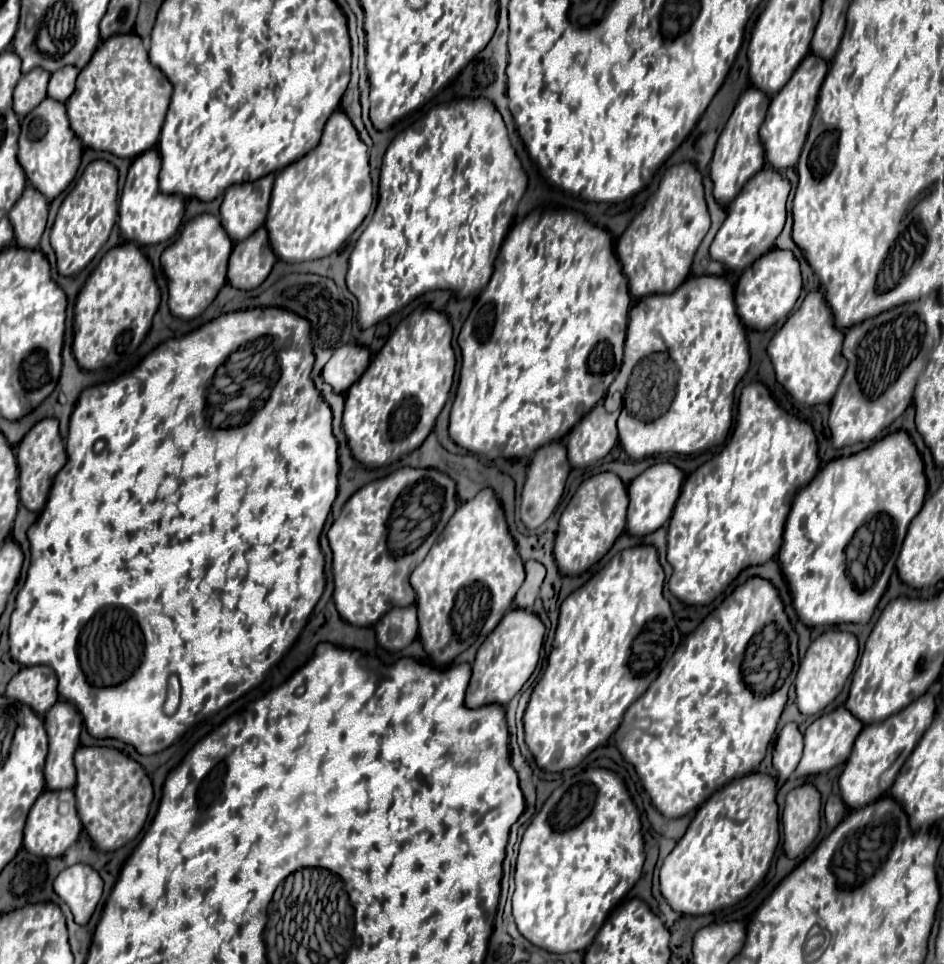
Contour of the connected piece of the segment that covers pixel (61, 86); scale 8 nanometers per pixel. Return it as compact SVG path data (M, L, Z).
M70 65L66 69L60 69L58 73L52 73L50 85L48 85L48 97L54 101L60 101L60 103L66 103L76 89L78 73L80 71Z

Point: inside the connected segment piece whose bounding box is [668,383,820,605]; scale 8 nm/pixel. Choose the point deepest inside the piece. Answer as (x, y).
(731, 515)

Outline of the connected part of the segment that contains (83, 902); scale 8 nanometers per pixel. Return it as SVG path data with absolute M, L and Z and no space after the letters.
M76 863L64 869L54 881L54 893L70 907L78 925L86 925L90 921L102 891L102 877L84 863Z

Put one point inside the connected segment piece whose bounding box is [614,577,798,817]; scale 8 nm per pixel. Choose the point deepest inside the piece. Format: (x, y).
(697, 728)

